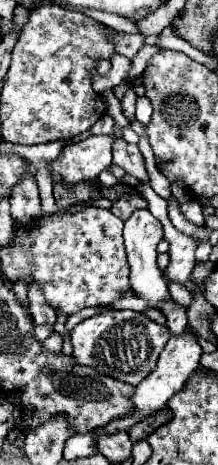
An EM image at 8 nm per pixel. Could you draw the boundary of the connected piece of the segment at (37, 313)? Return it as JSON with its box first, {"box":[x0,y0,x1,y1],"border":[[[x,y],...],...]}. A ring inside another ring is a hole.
{"box":[28,283,56,326],"border":[[[36,283],[28,286],[28,302],[30,302],[30,312],[36,324],[50,324],[54,326],[56,322],[56,312],[48,306],[48,302],[44,300],[44,294]]]}

